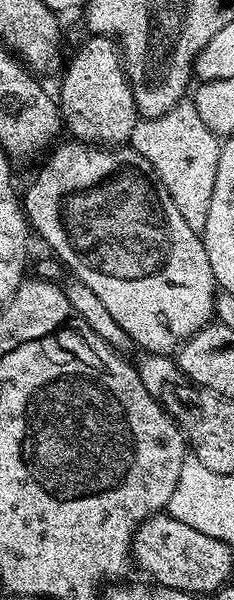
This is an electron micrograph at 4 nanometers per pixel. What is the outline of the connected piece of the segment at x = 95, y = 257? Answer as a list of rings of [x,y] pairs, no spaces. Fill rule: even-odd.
[[[82,142],[63,143],[56,143],[50,149],[49,155],[42,161],[44,164],[40,166],[35,181],[28,186],[27,193],[22,193],[23,215],[27,217],[30,231],[34,235],[36,232],[51,247],[50,255],[59,261],[68,273],[71,271],[75,275],[72,277],[78,283],[84,284],[89,290],[93,290],[93,294],[97,294],[97,298],[101,298],[105,310],[109,310],[109,314],[113,314],[113,322],[117,322],[117,326],[121,326],[121,330],[125,330],[125,334],[129,334],[132,345],[139,347],[140,344],[144,353],[163,356],[174,353],[184,340],[200,332],[205,325],[212,323],[215,315],[217,285],[213,270],[209,266],[209,254],[205,254],[202,235],[194,232],[189,226],[189,222],[185,222],[185,218],[181,218],[181,210],[177,210],[171,196],[163,196],[163,204],[159,204],[161,178],[157,174],[157,170],[153,170],[150,162],[141,154],[137,154],[134,148],[130,146],[92,146]]]

